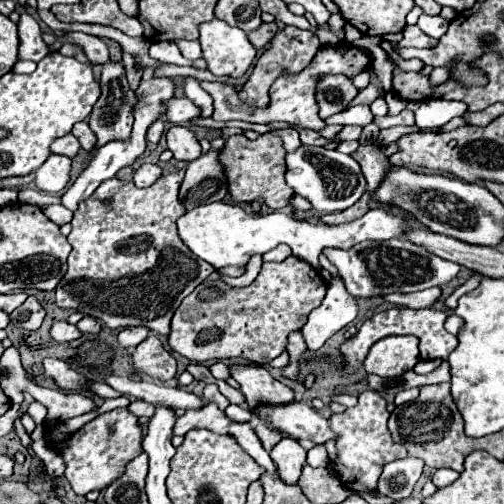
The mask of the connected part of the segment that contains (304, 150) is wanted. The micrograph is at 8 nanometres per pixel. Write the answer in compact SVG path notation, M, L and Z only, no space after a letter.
M301 145L299 149L287 153L285 161L287 161L287 173L285 173L287 185L297 195L309 199L313 209L319 213L343 211L343 209L351 207L355 201L359 201L359 197L367 189L361 167L351 155L339 153L339 151L333 151L327 147Z

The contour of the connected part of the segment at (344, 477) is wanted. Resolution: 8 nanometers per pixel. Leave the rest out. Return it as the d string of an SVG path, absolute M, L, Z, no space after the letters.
M365 391L359 395L359 405L347 409L345 413L335 413L331 421L331 429L339 433L337 449L339 457L333 459L331 463L335 465L335 471L339 473L339 479L357 493L375 493L377 491L377 479L381 475L383 465L407 457L407 449L403 445L393 443L391 433L387 429L387 401L377 393L377 391Z

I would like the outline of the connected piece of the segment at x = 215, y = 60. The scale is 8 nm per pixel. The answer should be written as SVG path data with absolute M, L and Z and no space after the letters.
M213 19L203 23L199 31L203 59L213 75L239 79L253 65L257 49L247 39L247 33L239 27L231 27L225 21Z

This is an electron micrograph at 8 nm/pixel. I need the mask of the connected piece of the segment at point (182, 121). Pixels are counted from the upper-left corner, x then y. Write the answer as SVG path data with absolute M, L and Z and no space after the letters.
M187 97L167 101L167 119L173 125L187 125L189 121L193 121L197 117L201 117L201 109Z

